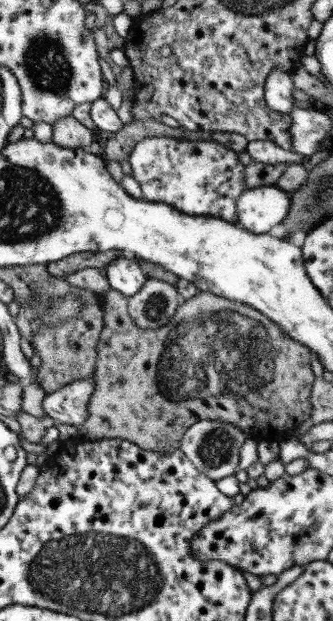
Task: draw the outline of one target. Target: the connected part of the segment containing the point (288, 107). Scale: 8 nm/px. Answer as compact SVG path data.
M273 68L265 82L264 98L267 105L276 112L290 114L296 106L293 99L294 83L289 71Z

